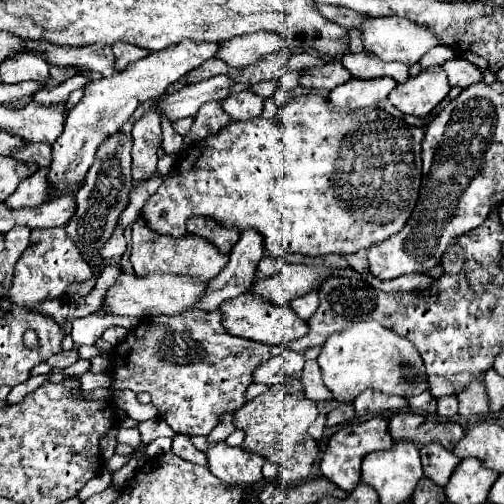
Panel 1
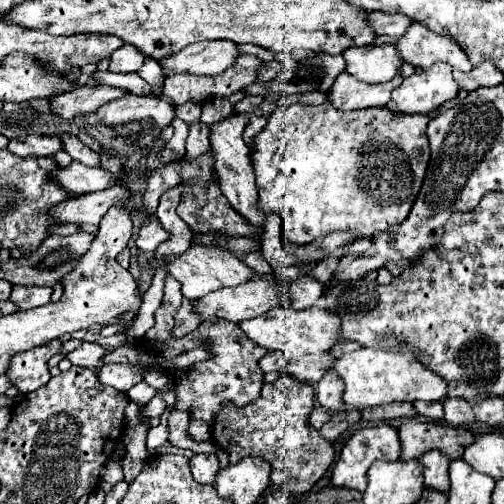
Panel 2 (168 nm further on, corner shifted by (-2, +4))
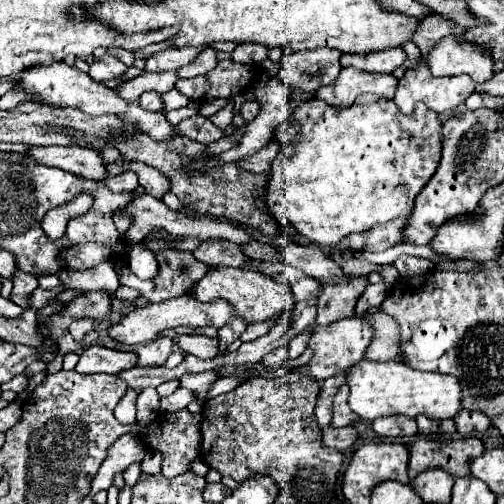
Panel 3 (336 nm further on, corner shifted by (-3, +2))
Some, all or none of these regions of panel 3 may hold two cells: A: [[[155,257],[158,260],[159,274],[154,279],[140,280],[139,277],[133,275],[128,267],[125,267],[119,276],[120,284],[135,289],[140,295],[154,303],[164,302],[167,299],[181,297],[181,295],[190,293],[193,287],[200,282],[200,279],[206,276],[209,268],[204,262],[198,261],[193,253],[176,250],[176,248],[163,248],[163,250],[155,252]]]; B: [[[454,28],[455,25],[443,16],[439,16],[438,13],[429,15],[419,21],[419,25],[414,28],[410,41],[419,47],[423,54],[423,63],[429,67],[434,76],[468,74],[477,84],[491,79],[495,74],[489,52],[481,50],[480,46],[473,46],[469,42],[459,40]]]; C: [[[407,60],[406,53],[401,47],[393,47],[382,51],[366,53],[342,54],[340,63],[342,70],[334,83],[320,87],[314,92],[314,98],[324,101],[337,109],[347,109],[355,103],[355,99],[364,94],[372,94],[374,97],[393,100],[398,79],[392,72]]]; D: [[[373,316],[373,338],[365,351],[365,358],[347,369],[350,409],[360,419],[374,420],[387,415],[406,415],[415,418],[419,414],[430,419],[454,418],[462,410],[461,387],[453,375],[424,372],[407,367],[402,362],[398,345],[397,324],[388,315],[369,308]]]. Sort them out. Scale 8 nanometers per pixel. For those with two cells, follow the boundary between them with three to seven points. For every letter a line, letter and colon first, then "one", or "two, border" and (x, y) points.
A: one
B: two, border (454, 33), (446, 34), (440, 38), (424, 56)
C: two, border (342, 68), (352, 67), (365, 72), (391, 74)
D: two, border (364, 358), (383, 361), (401, 362)

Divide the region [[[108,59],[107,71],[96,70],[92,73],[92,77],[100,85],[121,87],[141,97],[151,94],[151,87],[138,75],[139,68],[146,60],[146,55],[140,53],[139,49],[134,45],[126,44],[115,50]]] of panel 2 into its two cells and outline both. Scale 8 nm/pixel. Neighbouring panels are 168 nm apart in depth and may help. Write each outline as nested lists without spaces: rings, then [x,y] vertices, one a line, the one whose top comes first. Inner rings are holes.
[[[126,44],[115,50],[109,56],[110,72],[114,73],[136,73],[146,60],[146,55],[140,53],[134,45]]]
[[[98,70],[92,73],[92,77],[100,83],[100,85],[107,85],[112,87],[121,87],[128,90],[133,95],[141,97],[149,96],[151,94],[151,87],[146,81],[139,77],[136,73],[114,73],[109,70],[99,72]]]

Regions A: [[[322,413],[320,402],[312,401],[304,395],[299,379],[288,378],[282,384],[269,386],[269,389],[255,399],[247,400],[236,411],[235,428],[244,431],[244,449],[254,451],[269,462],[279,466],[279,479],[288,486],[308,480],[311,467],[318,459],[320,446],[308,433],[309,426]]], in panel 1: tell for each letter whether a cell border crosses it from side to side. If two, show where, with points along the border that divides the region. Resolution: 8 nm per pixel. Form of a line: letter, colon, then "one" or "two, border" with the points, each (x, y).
A: one

